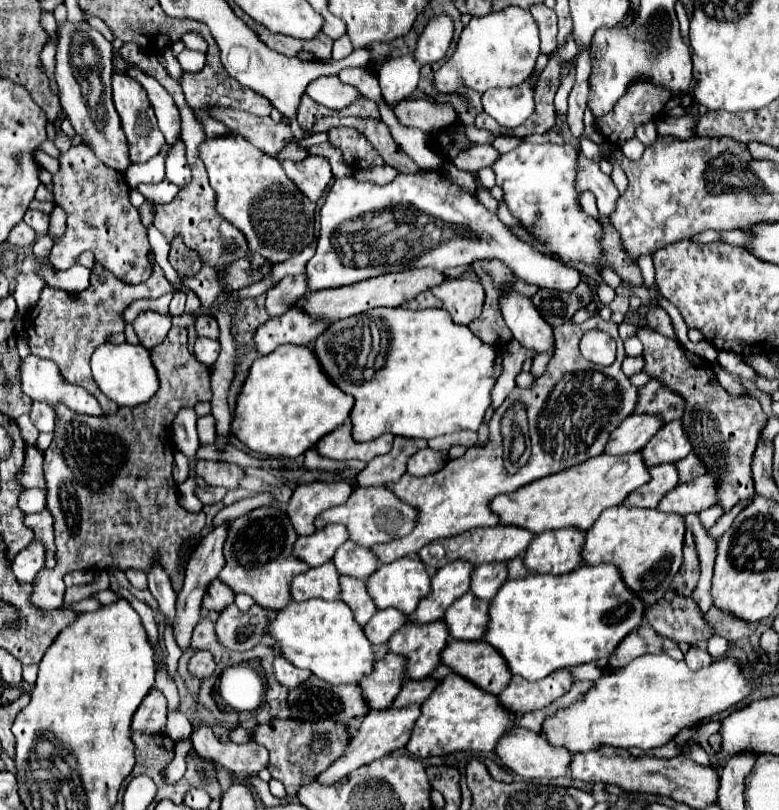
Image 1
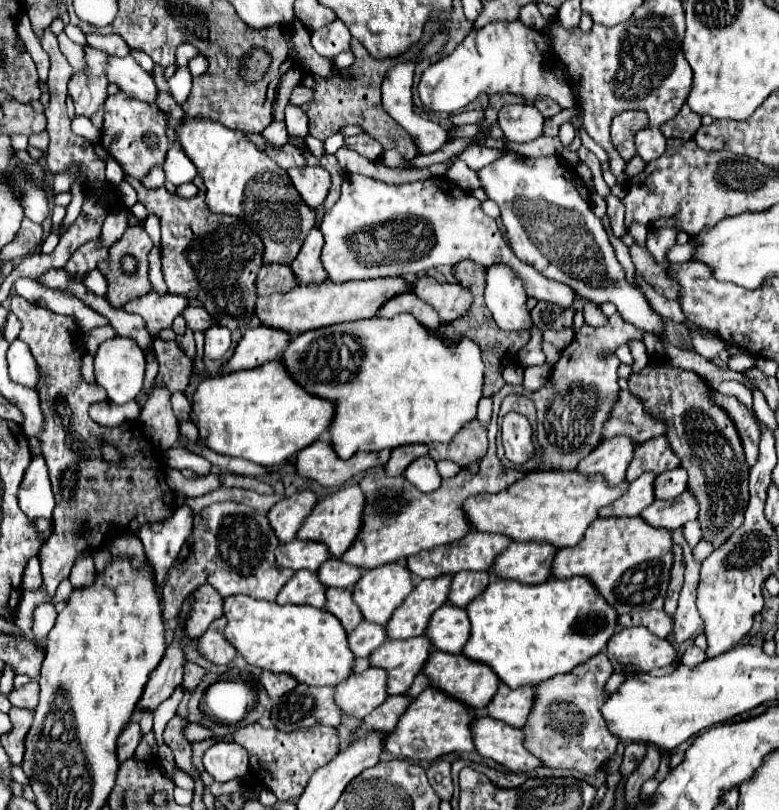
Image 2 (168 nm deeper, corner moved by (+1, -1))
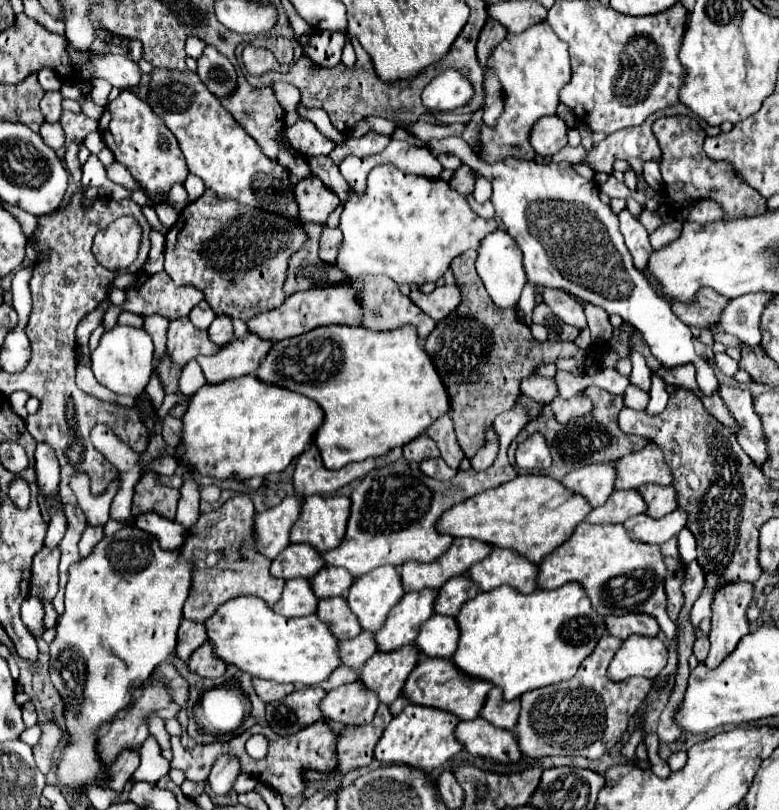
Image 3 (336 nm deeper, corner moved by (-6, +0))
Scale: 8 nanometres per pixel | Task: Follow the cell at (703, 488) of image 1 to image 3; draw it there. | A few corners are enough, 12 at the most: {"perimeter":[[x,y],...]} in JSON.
{"perimeter":[[685,512],[625,520],[631,540],[661,546],[685,528]]}

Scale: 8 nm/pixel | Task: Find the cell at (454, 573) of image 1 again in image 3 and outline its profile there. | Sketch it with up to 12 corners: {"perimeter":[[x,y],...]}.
{"perimeter":[[437,590],[407,592],[373,634],[377,650],[413,642]]}

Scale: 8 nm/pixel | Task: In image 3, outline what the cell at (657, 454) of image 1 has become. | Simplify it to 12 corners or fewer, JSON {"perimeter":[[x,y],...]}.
{"perimeter":[[661,450],[641,452],[617,460],[615,490],[671,484]]}

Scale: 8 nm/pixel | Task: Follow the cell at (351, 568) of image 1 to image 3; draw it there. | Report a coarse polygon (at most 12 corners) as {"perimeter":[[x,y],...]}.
{"perimeter":[[323,566],[311,588],[317,598],[347,596],[353,576]]}

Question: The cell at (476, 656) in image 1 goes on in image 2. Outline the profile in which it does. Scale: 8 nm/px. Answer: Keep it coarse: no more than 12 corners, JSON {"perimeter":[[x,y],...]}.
{"perimeter":[[432,651],[432,687],[470,707],[486,707],[496,673],[466,655]]}

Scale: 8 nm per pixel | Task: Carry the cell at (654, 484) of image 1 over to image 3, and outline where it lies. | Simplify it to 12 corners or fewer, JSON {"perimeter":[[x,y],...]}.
{"perimeter":[[613,492],[585,522],[621,524],[643,514],[639,492]]}

